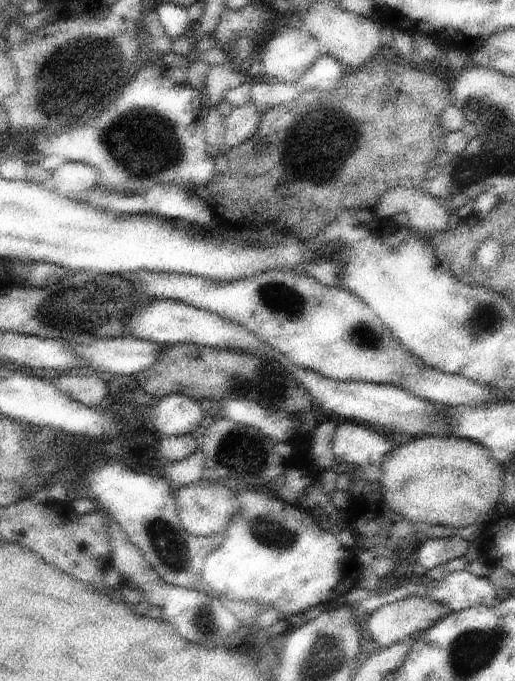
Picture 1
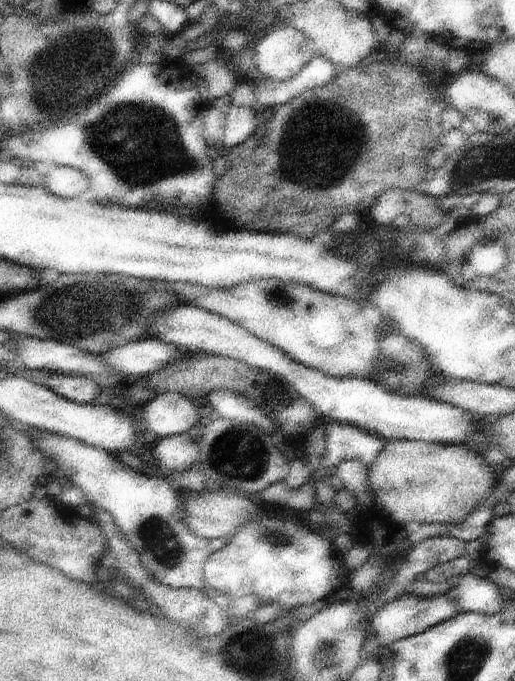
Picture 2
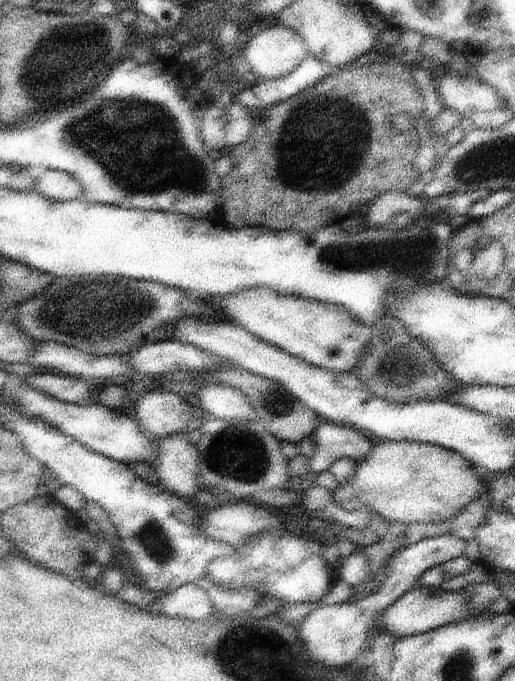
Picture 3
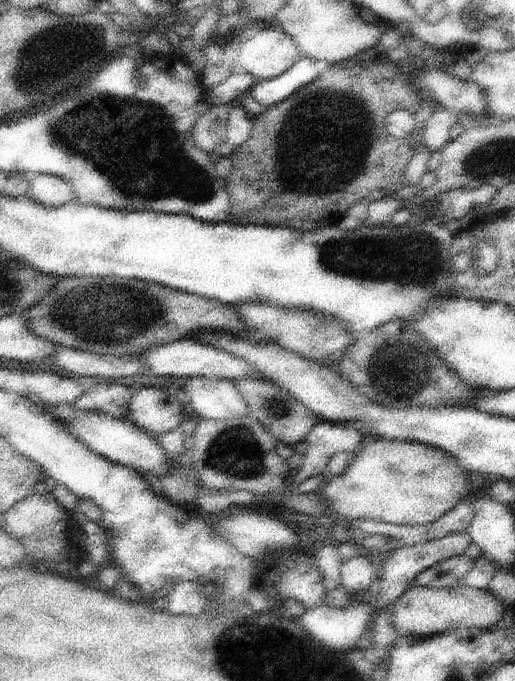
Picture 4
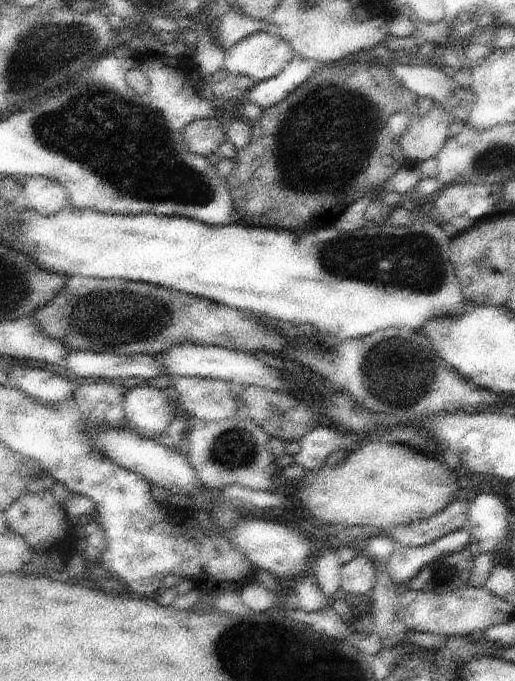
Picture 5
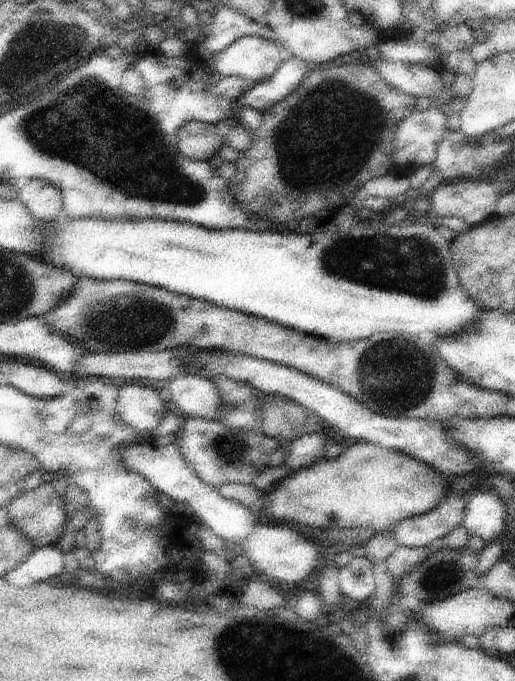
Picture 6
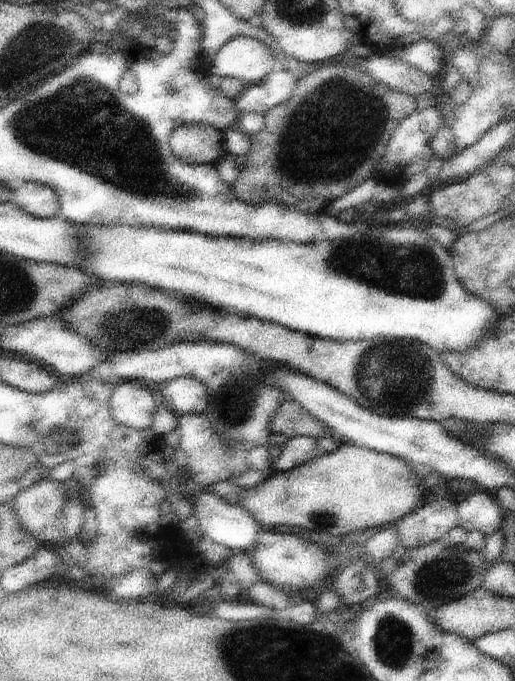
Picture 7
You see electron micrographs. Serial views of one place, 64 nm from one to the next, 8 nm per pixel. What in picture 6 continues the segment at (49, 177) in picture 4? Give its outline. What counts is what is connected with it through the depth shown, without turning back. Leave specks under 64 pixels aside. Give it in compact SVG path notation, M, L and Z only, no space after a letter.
M32 179L18 185L22 204L41 221L53 221L64 208L61 190L44 179Z

